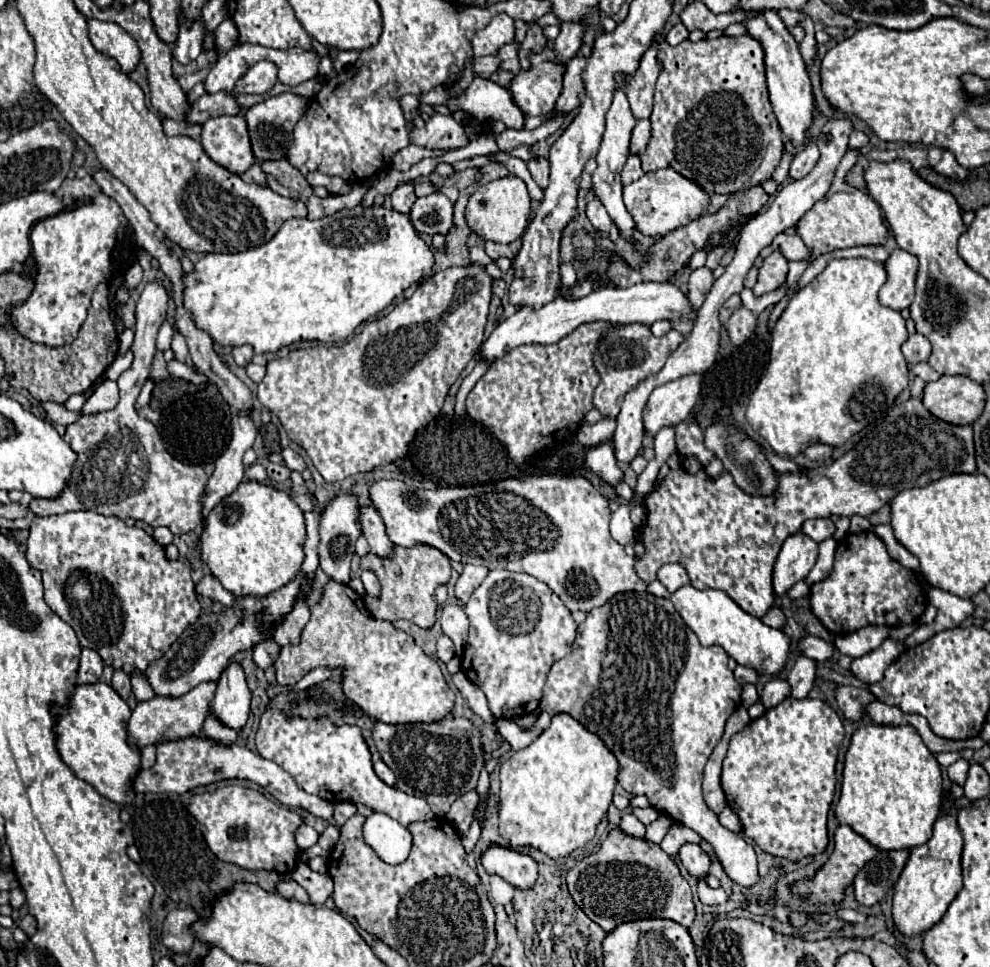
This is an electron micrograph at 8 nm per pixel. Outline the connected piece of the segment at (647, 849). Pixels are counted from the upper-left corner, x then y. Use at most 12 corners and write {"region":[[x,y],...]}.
{"region":[[608,834],[566,882],[606,932],[694,922],[692,892],[658,844]]}

